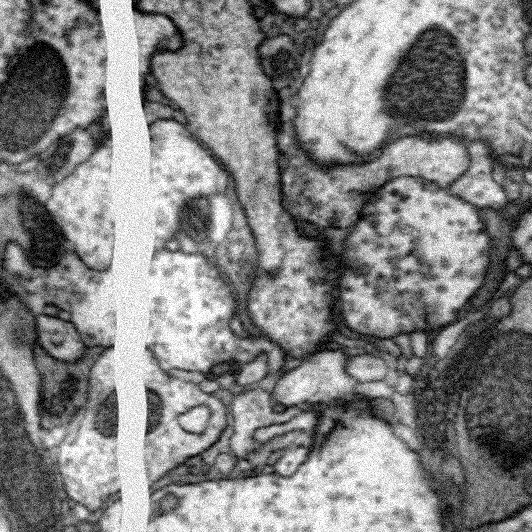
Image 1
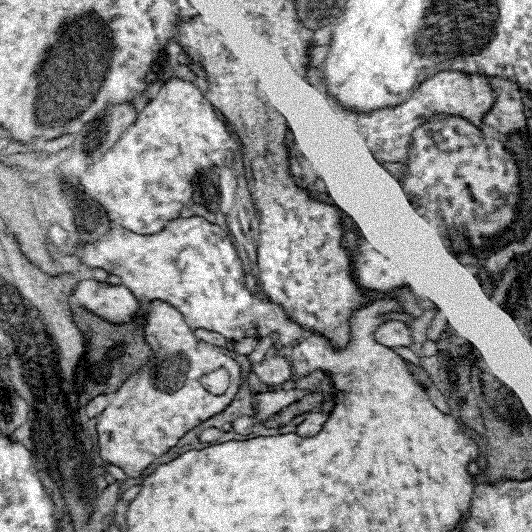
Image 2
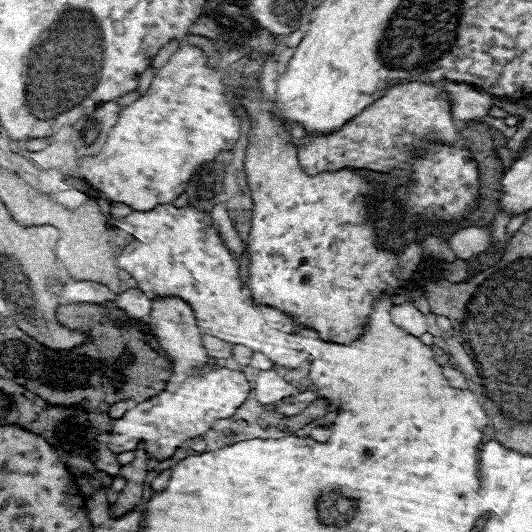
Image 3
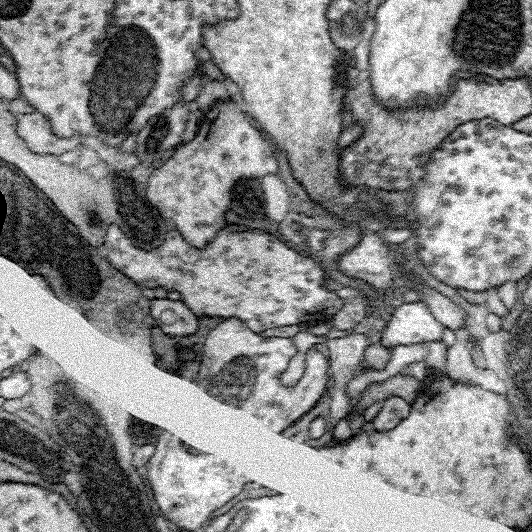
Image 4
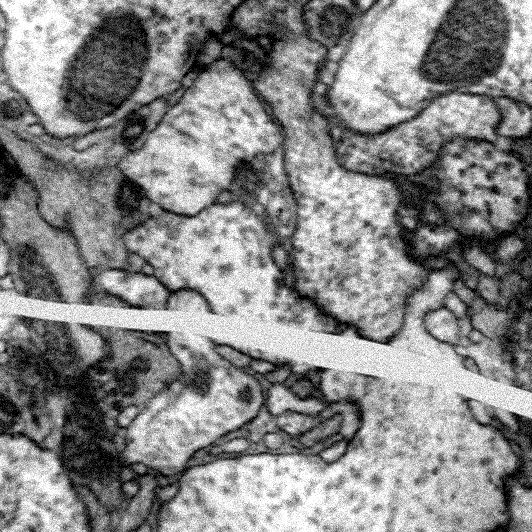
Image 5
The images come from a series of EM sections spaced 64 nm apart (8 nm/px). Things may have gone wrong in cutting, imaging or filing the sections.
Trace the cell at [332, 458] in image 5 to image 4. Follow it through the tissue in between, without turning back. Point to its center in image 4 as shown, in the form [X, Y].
[394, 410]

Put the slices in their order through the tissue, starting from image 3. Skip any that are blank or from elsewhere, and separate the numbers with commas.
3, 5, 2, 1, 4

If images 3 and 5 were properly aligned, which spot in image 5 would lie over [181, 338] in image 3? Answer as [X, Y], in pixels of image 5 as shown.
[191, 346]

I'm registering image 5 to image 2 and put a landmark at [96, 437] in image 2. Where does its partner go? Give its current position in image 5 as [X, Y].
[128, 445]

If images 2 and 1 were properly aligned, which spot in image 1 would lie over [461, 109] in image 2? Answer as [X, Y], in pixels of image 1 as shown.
[427, 175]

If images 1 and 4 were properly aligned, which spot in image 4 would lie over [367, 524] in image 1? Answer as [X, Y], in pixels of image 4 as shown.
[471, 479]

